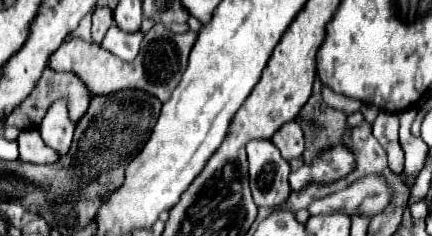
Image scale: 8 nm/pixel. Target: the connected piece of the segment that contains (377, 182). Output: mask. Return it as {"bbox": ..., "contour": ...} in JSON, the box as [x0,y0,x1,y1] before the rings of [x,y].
{"bbox":[308,176,392,216],"contour":[[[364,176],[362,180],[354,182],[342,192],[328,194],[324,198],[314,200],[308,206],[308,214],[332,214],[340,212],[346,216],[362,214],[362,216],[374,216],[386,208],[392,194],[388,190],[388,184],[380,176]]]}

